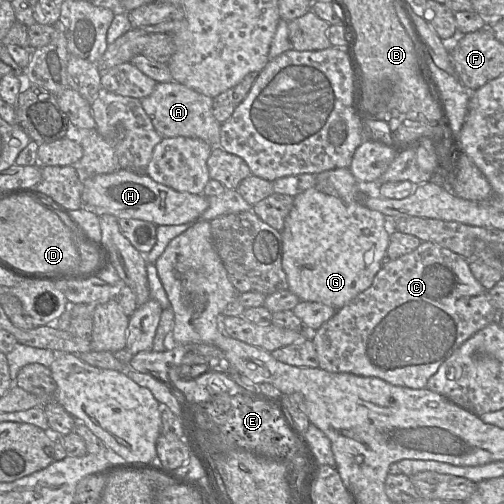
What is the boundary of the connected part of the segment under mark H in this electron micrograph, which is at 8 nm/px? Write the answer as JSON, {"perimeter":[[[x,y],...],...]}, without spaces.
{"perimeter":[[[119,169],[109,174],[83,177],[83,207],[98,216],[110,214],[116,218],[135,218],[160,225],[182,225],[199,219],[209,207],[204,194],[179,192],[154,181],[150,176]]]}

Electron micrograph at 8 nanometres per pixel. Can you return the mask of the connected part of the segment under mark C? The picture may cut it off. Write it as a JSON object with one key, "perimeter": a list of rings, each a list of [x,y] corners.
{"perimeter":[[[422,242],[415,250],[395,260],[383,264],[372,284],[313,332],[313,344],[317,352],[319,367],[329,372],[351,373],[358,376],[377,377],[392,385],[411,389],[425,388],[429,378],[440,365],[457,350],[467,339],[489,324],[498,321],[499,313],[492,304],[488,291],[475,279],[469,261],[459,254],[432,242]]]}

